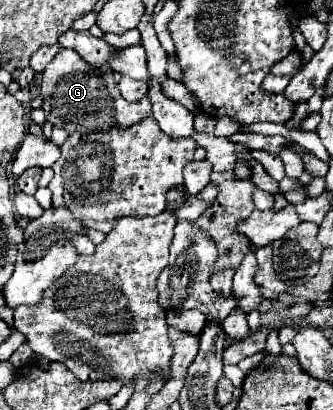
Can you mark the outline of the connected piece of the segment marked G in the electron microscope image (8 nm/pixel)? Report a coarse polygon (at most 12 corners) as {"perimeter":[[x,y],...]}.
{"perimeter":[[60,49],[42,77],[46,119],[106,131],[150,113],[128,103],[108,65]]}

